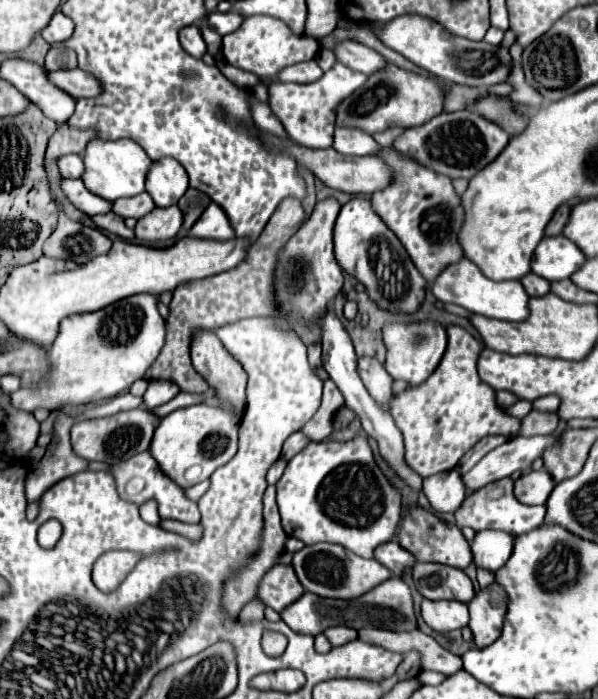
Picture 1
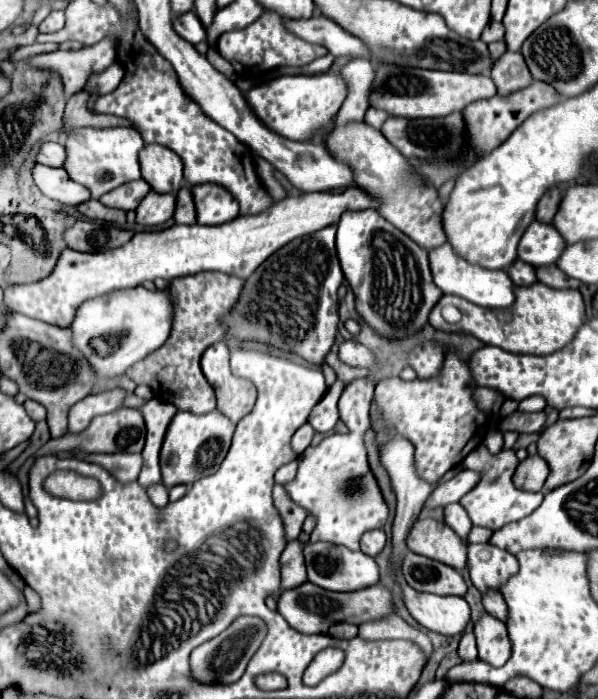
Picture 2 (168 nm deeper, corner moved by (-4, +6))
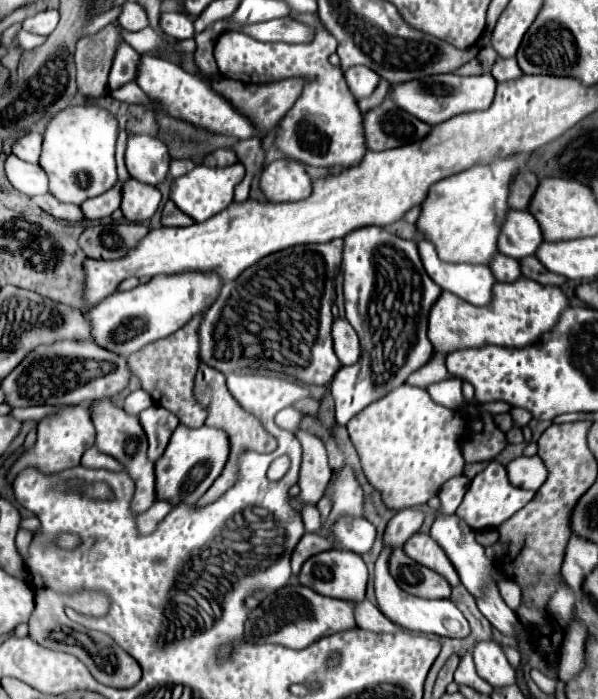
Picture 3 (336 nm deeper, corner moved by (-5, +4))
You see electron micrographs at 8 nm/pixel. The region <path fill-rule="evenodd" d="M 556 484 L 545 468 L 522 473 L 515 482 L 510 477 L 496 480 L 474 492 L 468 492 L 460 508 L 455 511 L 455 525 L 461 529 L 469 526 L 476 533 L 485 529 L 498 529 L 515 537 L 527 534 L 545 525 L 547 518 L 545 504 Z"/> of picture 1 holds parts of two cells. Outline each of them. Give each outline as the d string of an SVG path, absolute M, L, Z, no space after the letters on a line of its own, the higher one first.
M545 468L522 473L514 482L514 497L523 504L545 505L556 484Z
M507 477L487 484L474 492L468 492L460 508L455 511L455 525L461 529L469 526L476 533L485 529L498 529L515 537L545 525L547 506L523 504L514 497L513 491L514 482Z

